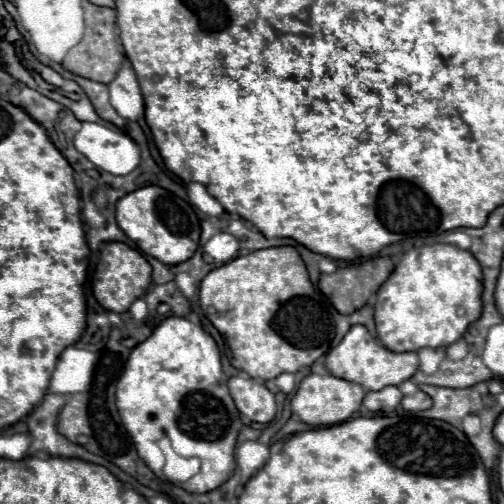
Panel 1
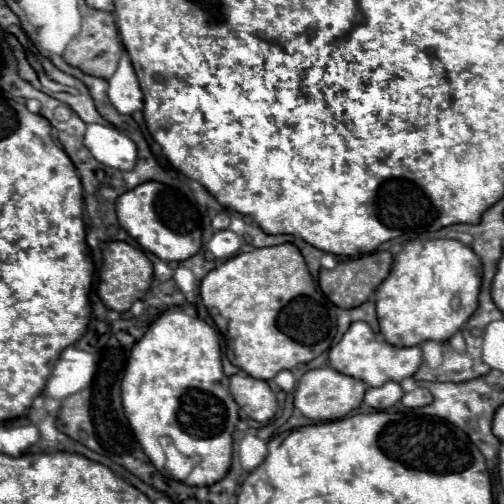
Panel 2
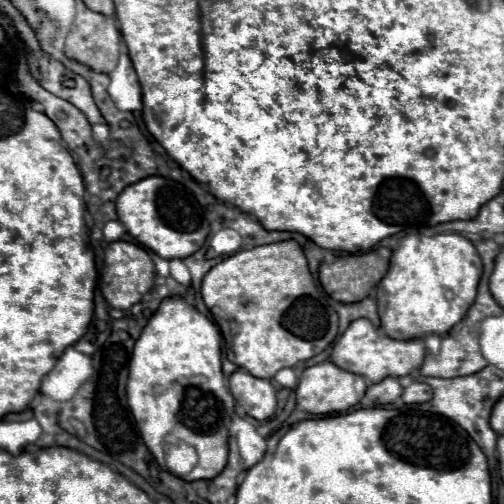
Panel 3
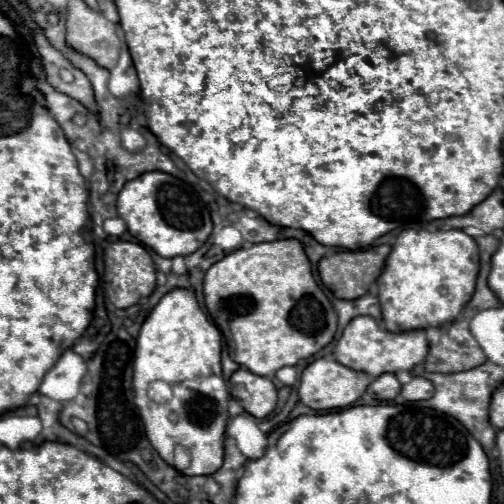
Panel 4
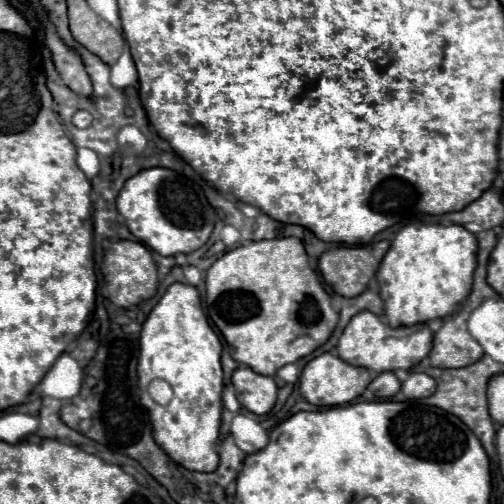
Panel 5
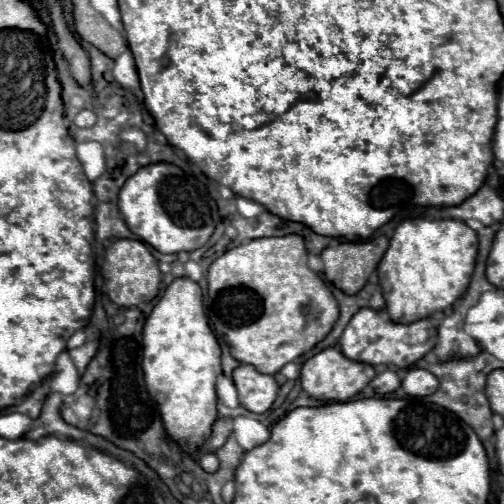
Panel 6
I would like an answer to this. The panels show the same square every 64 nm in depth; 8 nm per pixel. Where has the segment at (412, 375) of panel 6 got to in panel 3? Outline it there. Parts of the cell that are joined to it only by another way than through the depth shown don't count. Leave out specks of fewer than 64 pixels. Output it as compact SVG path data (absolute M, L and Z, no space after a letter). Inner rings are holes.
M412 382L408 388L404 388L402 400L406 404L428 402L428 400L432 400L432 388L428 384L424 384L424 382Z

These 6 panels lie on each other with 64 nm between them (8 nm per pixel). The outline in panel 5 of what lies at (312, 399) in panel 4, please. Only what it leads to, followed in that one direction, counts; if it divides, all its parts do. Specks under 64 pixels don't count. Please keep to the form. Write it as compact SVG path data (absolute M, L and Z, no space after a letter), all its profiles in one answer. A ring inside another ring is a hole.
M324 352L324 354L312 358L304 366L304 370L300 374L300 392L310 404L316 404L316 406L342 406L342 404L348 404L348 402L356 400L366 390L366 386L372 382L372 378L374 378L374 374L370 370L352 366L352 364L340 360L336 354Z

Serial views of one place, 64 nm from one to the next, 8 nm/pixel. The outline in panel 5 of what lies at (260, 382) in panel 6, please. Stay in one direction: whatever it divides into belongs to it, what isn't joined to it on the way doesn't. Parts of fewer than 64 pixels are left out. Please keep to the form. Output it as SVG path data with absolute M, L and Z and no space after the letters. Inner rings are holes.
M240 366L234 370L232 374L232 384L236 388L236 396L238 396L238 402L262 416L266 412L270 412L270 408L274 406L276 402L276 392L278 392L278 386L274 382L274 378L270 376L262 376L262 374L256 374L252 368L248 366Z

